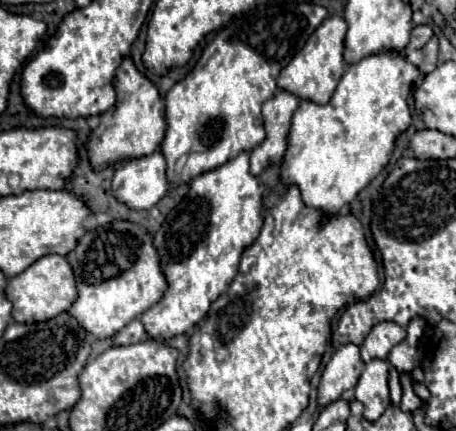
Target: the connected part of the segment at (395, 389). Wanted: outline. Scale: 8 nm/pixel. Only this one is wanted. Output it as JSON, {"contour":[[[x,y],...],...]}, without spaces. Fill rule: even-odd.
{"contour":[[[389,372],[389,398],[393,406],[399,406],[401,402],[401,384],[399,384],[399,374]]]}

